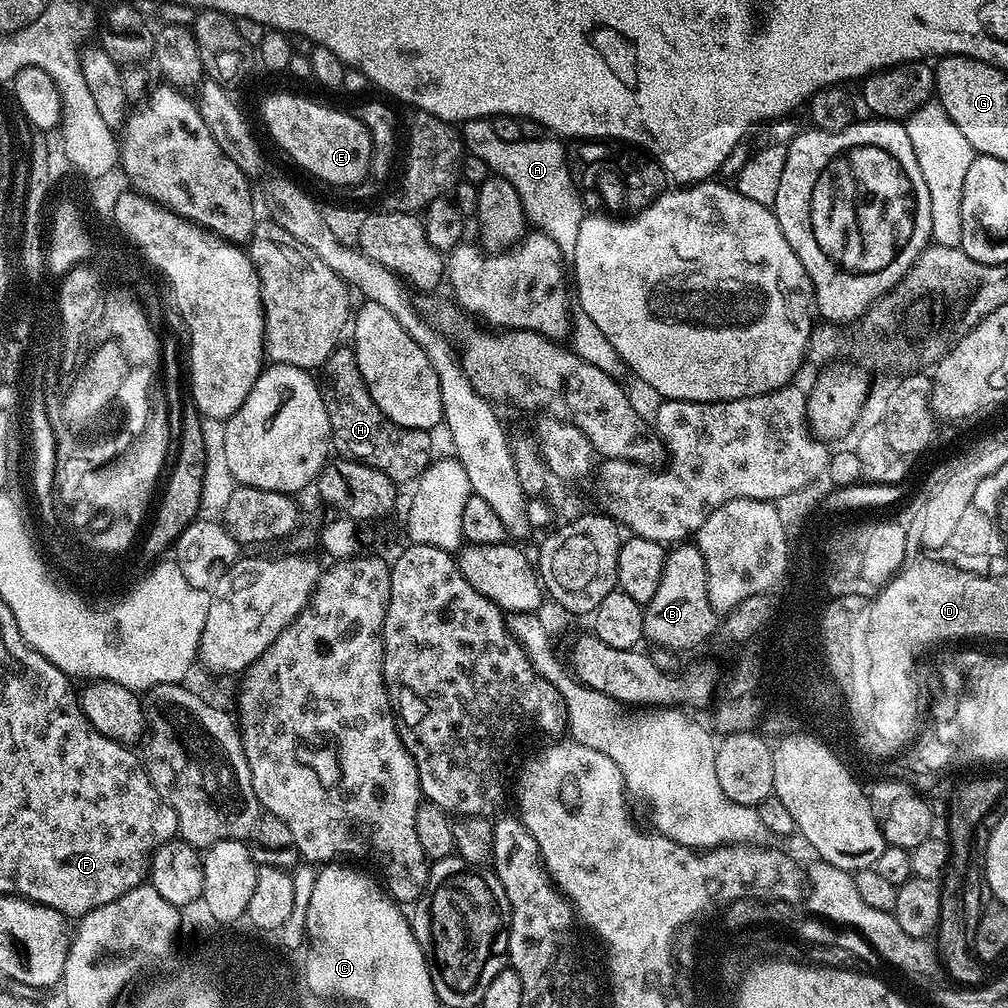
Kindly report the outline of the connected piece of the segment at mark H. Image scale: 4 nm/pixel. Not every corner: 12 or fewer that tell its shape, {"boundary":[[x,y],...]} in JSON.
{"boundary":[[351,347],[326,358],[320,392],[341,457],[411,485],[431,431],[398,426],[370,398]]}

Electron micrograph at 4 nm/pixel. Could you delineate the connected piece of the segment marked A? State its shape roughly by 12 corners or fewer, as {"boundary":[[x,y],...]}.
{"boundary":[[463,121],[471,155],[518,190],[527,223],[565,258],[586,211],[556,138],[502,142]]}

